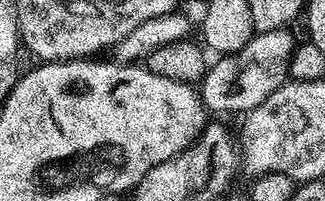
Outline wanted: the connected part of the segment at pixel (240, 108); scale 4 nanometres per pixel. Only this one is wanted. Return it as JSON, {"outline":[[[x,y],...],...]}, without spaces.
{"outline":[[[275,29],[265,33],[257,33],[242,51],[221,56],[216,62],[207,66],[204,80],[199,82],[200,100],[204,102],[205,110],[212,113],[249,113],[258,103],[265,101],[278,87],[289,80],[288,64],[292,51],[296,48],[297,38],[291,37],[288,29]]]}

